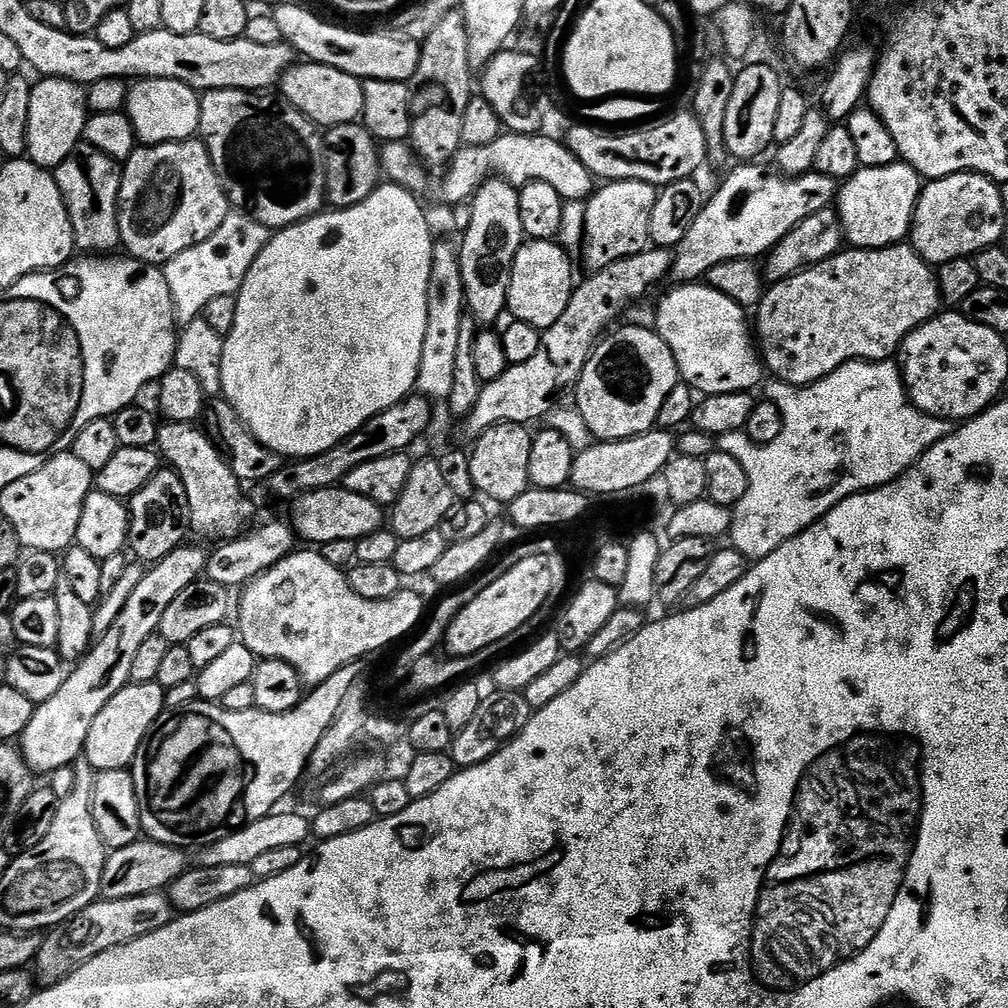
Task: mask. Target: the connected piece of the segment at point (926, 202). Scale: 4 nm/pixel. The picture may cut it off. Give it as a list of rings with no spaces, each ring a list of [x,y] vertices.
[[[959,172],[941,180],[927,181],[921,187],[916,213],[912,219],[911,247],[916,249],[927,264],[933,266],[954,262],[954,258],[963,256],[972,258],[977,252],[997,247],[1004,236],[1004,196],[1000,193],[1000,188],[997,181],[988,176],[980,176],[977,172]]]

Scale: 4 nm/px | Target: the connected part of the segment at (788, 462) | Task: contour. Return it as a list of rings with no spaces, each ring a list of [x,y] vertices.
[[[851,360],[849,364],[844,364],[828,376],[803,386],[786,384],[783,380],[772,378],[763,385],[762,392],[764,392],[763,395],[767,399],[771,400],[774,406],[778,406],[778,410],[782,414],[784,419],[782,434],[778,434],[778,438],[774,438],[774,442],[761,445],[754,443],[745,431],[726,434],[719,437],[718,440],[719,451],[738,458],[738,462],[742,462],[742,470],[746,470],[748,475],[746,495],[742,497],[742,502],[738,502],[736,507],[732,509],[730,544],[731,547],[737,548],[749,562],[755,562],[766,558],[770,554],[774,554],[774,550],[778,550],[778,546],[782,546],[782,542],[802,534],[802,530],[809,528],[815,520],[821,520],[831,508],[838,506],[846,498],[857,496],[859,492],[869,492],[872,488],[880,488],[884,484],[894,482],[906,470],[913,468],[939,440],[945,440],[950,431],[949,421],[939,420],[937,416],[930,416],[927,412],[918,410],[912,405],[912,401],[908,399],[908,390],[904,387],[904,378],[900,371],[900,365],[892,360],[878,360],[875,362],[871,360]]]

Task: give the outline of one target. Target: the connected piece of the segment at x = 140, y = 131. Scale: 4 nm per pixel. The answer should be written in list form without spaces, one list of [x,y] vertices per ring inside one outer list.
[[[137,80],[126,92],[126,114],[141,145],[179,144],[200,130],[200,96],[197,89],[173,80]]]

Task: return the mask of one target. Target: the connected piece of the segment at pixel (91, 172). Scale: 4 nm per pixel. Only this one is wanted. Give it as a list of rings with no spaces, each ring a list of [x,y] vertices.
[[[83,142],[74,146],[71,154],[54,169],[58,190],[62,190],[62,198],[66,202],[66,210],[70,214],[70,226],[74,230],[74,242],[81,253],[112,254],[121,247],[117,210],[121,171],[121,165],[117,161],[110,159],[106,154],[102,154],[94,146]]]

